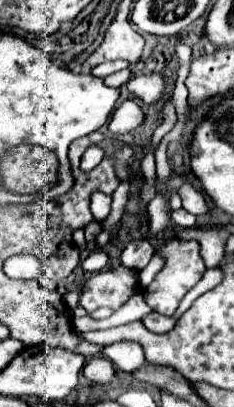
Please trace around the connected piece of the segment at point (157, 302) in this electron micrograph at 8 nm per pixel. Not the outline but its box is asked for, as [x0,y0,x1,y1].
[144,239,206,315]

